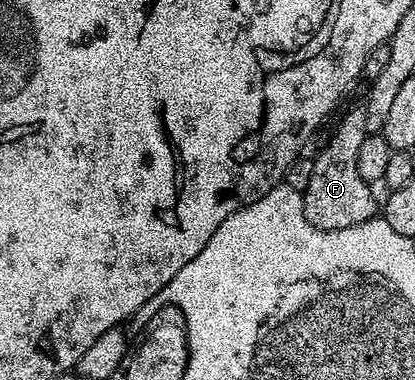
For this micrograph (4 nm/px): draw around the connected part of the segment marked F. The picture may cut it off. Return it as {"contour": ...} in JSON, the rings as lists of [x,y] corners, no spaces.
{"contour":[[[363,106],[352,108],[340,120],[324,149],[312,160],[310,186],[303,192],[304,217],[315,228],[329,232],[339,228],[358,226],[373,219],[378,212],[378,196],[372,193],[373,185],[358,174],[358,149],[366,135],[366,110]]]}

